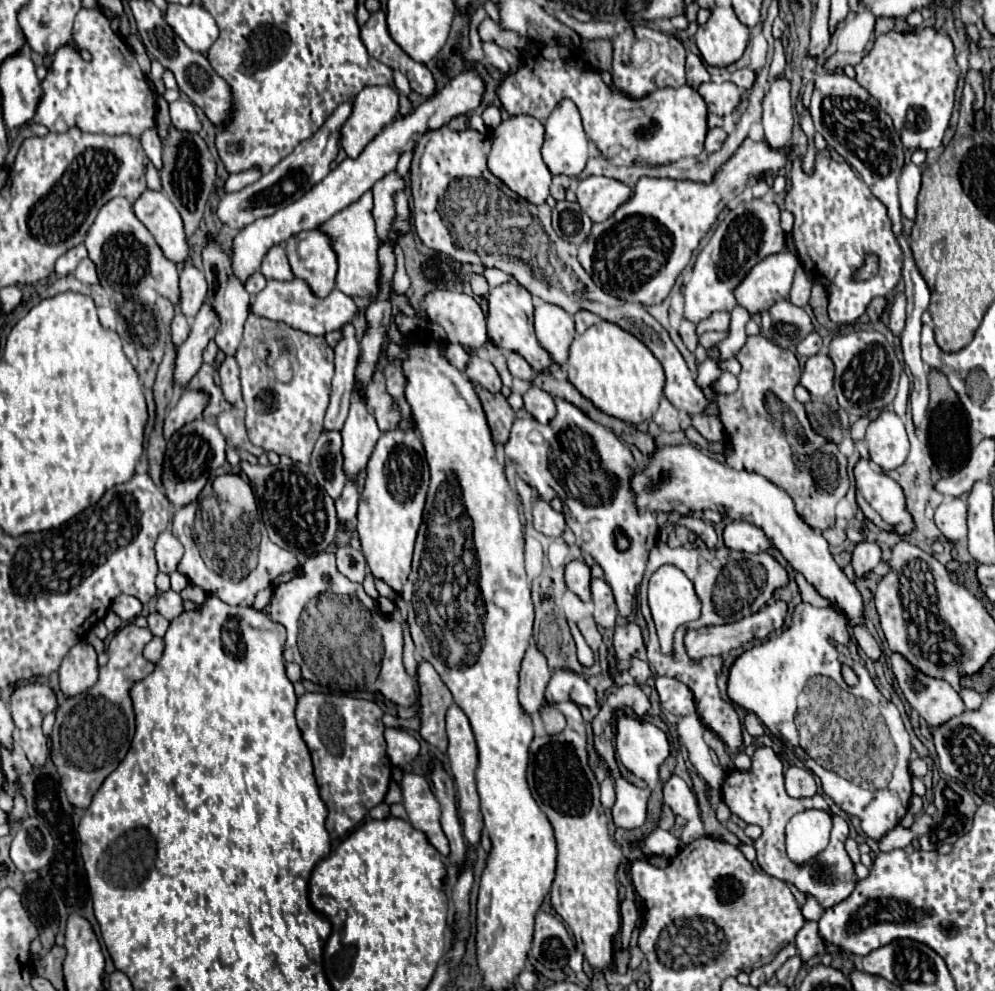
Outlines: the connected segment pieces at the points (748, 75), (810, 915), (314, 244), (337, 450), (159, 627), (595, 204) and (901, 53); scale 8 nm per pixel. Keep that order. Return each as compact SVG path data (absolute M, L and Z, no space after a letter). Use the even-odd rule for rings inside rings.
M742 68L742 70L736 70L736 72L732 72L732 76L730 76L730 80L734 82L734 84L738 84L740 88L744 88L744 90L748 90L752 84L754 84L754 72L750 70L750 68Z
M808 896L804 906L802 906L802 912L804 912L806 920L818 920L822 916L822 906L818 906L818 902Z
M320 230L300 232L288 240L286 254L294 276L304 280L314 296L326 298L334 290L338 264L326 234Z
M324 430L318 436L310 458L310 470L316 476L318 484L334 500L338 500L348 480L342 466L342 436L338 430Z
M154 612L154 614L148 616L148 628L150 628L150 632L152 632L154 636L164 636L168 624L170 624L170 622L168 622L166 618L162 618L158 612Z
M588 176L586 180L580 180L576 188L578 204L592 222L604 222L610 218L610 214L614 214L614 210L630 196L632 190L626 184L604 176Z
M934 28L910 34L880 34L876 36L872 50L854 66L854 70L856 82L878 100L880 108L894 120L898 134L902 134L904 128L902 144L906 150L932 150L942 144L958 84L958 64L948 36Z

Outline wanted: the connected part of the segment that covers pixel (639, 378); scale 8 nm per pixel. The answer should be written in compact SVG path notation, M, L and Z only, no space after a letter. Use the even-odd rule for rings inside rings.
M600 320L584 334L578 334L570 346L568 380L598 406L602 412L616 416L628 424L650 420L658 410L664 390L664 370L648 346L634 338L628 330L614 326L614 322Z

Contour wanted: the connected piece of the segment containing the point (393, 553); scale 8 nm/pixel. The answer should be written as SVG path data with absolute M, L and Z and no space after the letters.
M390 430L380 436L368 460L368 476L364 482L358 508L358 534L362 552L376 578L382 578L392 590L400 592L412 564L416 532L422 524L422 512L428 492L428 464L424 446L414 430Z

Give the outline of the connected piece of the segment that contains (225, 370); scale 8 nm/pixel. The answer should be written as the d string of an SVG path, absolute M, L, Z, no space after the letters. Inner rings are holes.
M226 356L226 360L220 366L220 378L222 378L222 392L228 402L238 402L242 398L240 392L240 370L234 356Z

